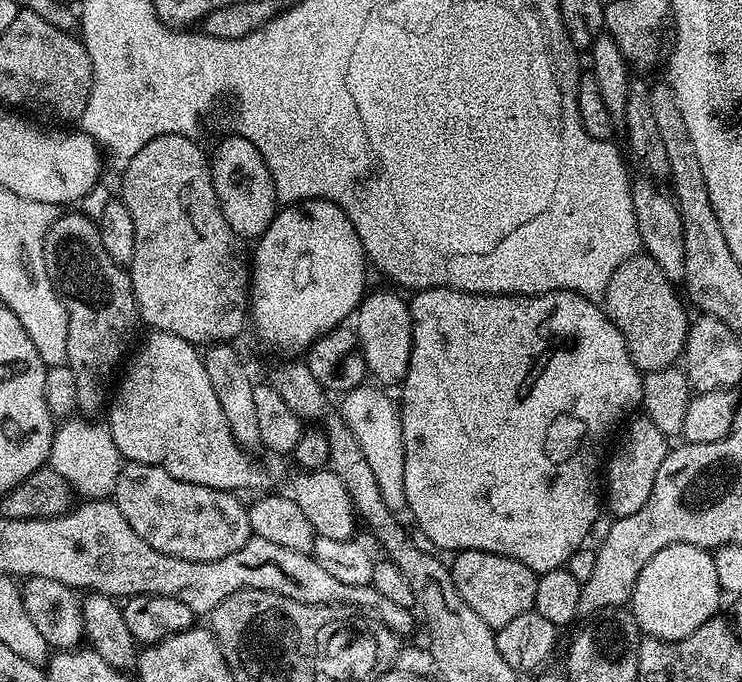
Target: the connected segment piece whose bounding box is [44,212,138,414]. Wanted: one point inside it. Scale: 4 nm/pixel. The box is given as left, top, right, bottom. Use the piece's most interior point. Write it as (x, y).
(96, 292)

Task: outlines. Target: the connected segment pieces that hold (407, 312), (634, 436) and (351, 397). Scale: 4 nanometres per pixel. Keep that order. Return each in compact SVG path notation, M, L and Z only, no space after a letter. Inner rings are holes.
M369 291L360 301L360 307L354 313L354 331L360 339L360 349L364 355L364 367L369 373L377 376L379 383L399 385L408 373L408 363L412 357L412 310L407 299L403 300L396 292Z
M639 414L634 420L625 423L625 430L619 436L606 466L604 477L604 502L609 513L620 519L629 517L646 504L653 489L657 466L665 460L670 442L664 432L658 430L652 419L646 414Z
M363 384L350 392L343 393L338 411L348 423L348 429L358 440L362 454L366 454L366 462L376 460L370 464L370 470L378 478L378 486L382 489L382 498L386 498L386 506L400 514L406 508L406 486L404 485L404 443L402 442L402 422L397 401L391 400L381 387Z

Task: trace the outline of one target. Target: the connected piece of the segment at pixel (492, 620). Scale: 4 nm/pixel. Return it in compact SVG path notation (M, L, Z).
M469 548L457 551L453 556L456 557L450 560L450 571L458 594L462 594L462 602L466 602L466 606L493 630L506 626L506 622L518 618L518 614L535 609L538 573L530 570L530 566L509 556Z

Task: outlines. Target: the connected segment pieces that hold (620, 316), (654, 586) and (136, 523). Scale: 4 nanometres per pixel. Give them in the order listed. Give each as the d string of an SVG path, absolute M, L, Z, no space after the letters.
M635 254L613 270L604 291L602 307L622 334L630 358L641 373L673 367L684 351L690 316L684 313L685 301L681 293L672 288L675 288L673 281L656 265L654 258L647 254Z
M671 544L658 550L658 554L654 554L654 558L642 566L632 591L630 611L645 637L681 640L694 634L698 626L719 613L716 611L720 608L720 596L722 589L713 553L689 544Z
M142 462L121 463L114 493L122 518L130 522L142 542L167 556L194 562L221 560L246 546L253 534L248 509L240 498L210 486L182 482L174 474Z

